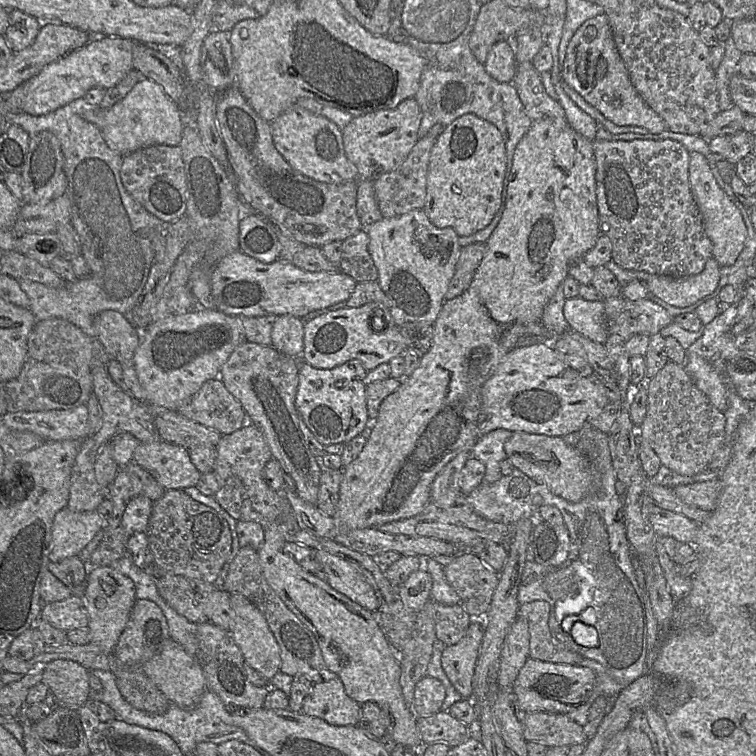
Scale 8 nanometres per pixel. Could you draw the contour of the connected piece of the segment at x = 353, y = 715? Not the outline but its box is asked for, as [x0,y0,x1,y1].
[302,679,361,726]

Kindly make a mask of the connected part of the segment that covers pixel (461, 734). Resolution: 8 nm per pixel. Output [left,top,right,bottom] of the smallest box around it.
[417,711,470,748]

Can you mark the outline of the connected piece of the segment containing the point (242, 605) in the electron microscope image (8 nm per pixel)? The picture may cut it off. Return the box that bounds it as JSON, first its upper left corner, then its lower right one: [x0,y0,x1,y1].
[230,595,281,678]

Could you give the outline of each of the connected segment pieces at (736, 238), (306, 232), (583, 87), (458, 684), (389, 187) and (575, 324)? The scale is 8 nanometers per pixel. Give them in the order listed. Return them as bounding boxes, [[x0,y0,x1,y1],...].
[[689,152,747,267],[216,88,363,247],[562,15,667,134],[442,620,482,699],[373,136,436,218],[563,299,609,344]]

